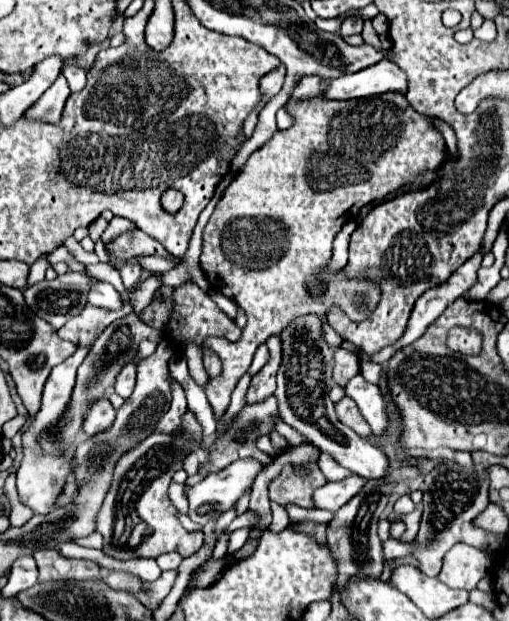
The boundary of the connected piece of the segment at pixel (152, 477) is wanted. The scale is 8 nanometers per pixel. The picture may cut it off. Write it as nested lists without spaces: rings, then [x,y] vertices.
[[[186,412],[184,416],[182,432],[152,434],[118,460],[110,490],[96,516],[96,532],[100,532],[104,538],[102,552],[106,556],[112,556],[116,560],[130,560],[158,558],[166,552],[178,552],[182,558],[188,558],[202,546],[204,534],[186,532],[174,516],[176,508],[168,498],[168,484],[172,474],[176,470],[182,470],[182,462],[188,452],[200,448],[202,428],[190,412]]]

